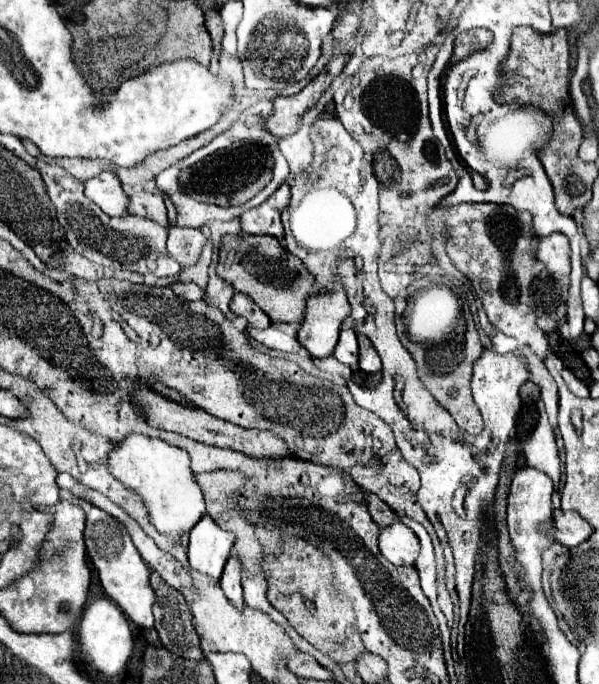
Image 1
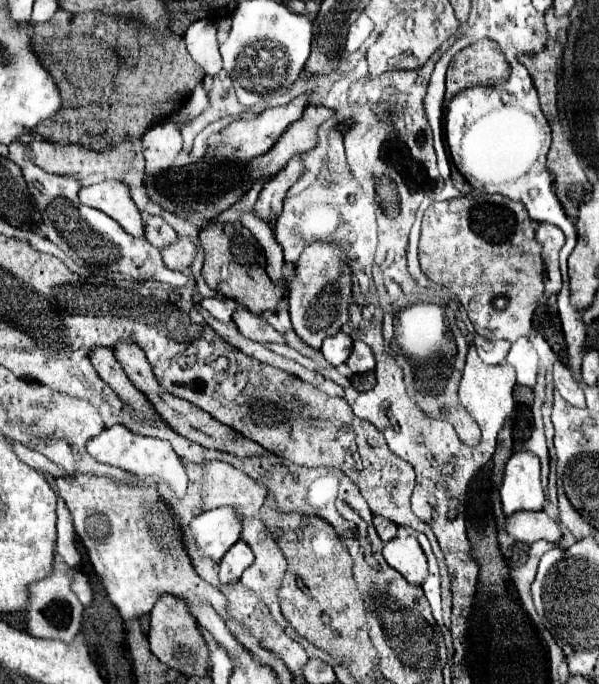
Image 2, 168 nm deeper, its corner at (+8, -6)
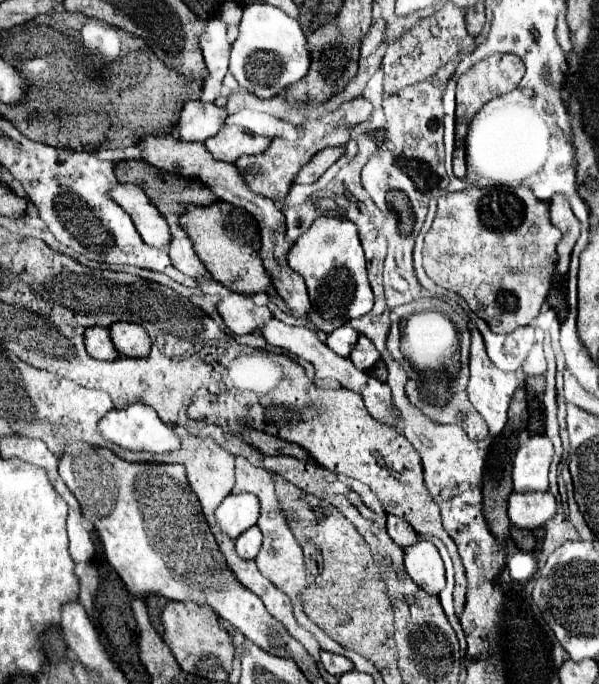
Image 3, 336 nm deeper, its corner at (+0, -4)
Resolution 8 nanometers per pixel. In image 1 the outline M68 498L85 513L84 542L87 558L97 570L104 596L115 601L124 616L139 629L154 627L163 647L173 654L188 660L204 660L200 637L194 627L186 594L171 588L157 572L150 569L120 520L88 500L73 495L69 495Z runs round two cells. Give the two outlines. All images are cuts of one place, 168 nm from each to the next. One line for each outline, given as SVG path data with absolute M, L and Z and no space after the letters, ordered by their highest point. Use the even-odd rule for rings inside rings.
M69 495L68 498L85 513L84 542L87 558L92 561L97 570L104 596L115 601L124 616L139 629L154 627L152 607L156 601L156 594L150 584L152 569L137 551L125 525L105 510L89 503L88 500L73 495Z
M152 571L150 584L156 594L156 601L152 607L154 628L158 632L163 647L173 652L173 654L181 656L181 658L204 660L204 652L202 652L200 646L200 637L194 627L193 615L186 602L186 594L171 588L155 571Z

